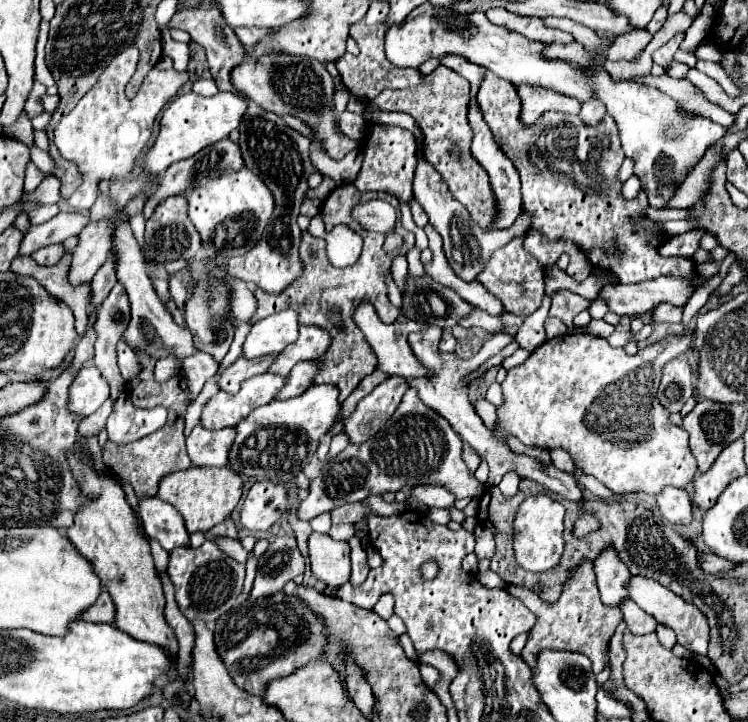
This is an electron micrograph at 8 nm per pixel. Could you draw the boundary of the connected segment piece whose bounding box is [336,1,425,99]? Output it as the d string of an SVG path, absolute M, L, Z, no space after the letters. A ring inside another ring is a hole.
M372 1L368 13L350 27L350 37L358 43L360 55L352 57L346 53L344 57L340 57L340 61L336 61L336 67L340 71L344 85L358 99L372 99L386 88L405 89L424 82L425 76L418 69L394 67L384 57L384 33L386 33L386 29L380 29L380 21L384 21L384 15L388 15L388 3L386 1Z

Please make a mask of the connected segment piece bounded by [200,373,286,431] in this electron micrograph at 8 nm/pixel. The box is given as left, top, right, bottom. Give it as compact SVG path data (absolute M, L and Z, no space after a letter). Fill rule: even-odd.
M270 373L250 377L240 385L236 395L218 391L202 409L200 425L204 429L226 429L236 427L236 421L242 421L252 409L266 405L274 399L274 395L282 389L286 377L276 377Z

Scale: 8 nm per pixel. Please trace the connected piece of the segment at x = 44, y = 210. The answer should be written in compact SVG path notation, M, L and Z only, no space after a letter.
M58 204L41 206L28 213L31 225L45 223L59 213Z

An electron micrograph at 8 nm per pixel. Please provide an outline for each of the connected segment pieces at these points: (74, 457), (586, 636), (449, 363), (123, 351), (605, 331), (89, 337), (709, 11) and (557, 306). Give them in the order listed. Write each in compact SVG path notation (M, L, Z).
M78 451L70 453L70 461L74 477L84 487L84 495L98 495L98 499L80 507L74 525L68 529L68 539L78 549L78 553L92 563L94 573L100 577L104 589L110 593L112 603L116 607L114 627L136 637L138 641L160 645L172 657L172 669L168 669L154 681L154 685L164 691L168 683L180 679L176 671L178 639L174 635L174 629L164 619L164 595L160 591L160 579L156 577L156 567L150 555L148 541L140 533L136 517L130 505L126 503L124 491L116 483L116 479L94 473L90 461Z
M584 560L570 572L568 580L564 583L564 591L554 605L546 605L546 601L540 601L532 591L524 587L508 585L508 591L512 591L514 597L522 599L522 603L528 609L532 609L532 613L536 613L536 623L528 633L526 647L522 649L522 659L530 667L536 665L536 653L540 653L540 649L558 649L558 651L578 651L586 655L592 661L594 673L600 673L604 669L606 649L618 623L623 619L623 614L620 609L608 609L600 605L600 595L594 583L596 576L593 564Z
M434 325L426 327L424 331L410 333L410 335L408 335L408 343L410 343L412 351L416 353L416 357L436 373L436 377L408 379L408 385L418 391L418 397L420 397L430 409L434 409L434 411L440 413L444 419L448 419L448 423L452 425L452 429L454 429L464 441L468 441L468 443L472 445L472 449L476 449L478 455L488 463L490 475L488 475L486 485L488 485L488 487L498 485L498 483L502 481L502 477L504 477L506 471L516 471L520 477L532 479L532 481L540 483L542 487L546 487L548 491L558 493L558 495L564 497L564 499L570 499L570 501L574 501L574 503L582 503L582 501L584 501L582 489L578 487L576 479L574 479L570 473L566 473L566 471L562 471L562 469L556 469L554 465L548 465L548 467L546 467L546 465L542 465L538 459L534 459L534 457L530 457L530 455L518 455L518 453L514 453L504 441L500 441L500 439L482 423L482 419L478 417L474 405L472 405L470 399L468 399L466 375L472 373L476 367L480 367L488 357L492 357L492 355L496 355L498 351L502 351L508 343L512 343L514 337L512 337L512 335L506 335L506 333L494 333L494 335L484 343L484 347L482 347L472 359L464 361L464 359L456 357L454 353L440 353L440 351L438 351L440 335L442 335L442 329L440 329L440 327L434 327Z
M124 341L118 343L118 367L120 367L120 373L124 377L124 381L132 379L136 373L140 373L140 363L136 361L136 355L132 349L128 349L128 345Z
M603 319L601 320L592 320L587 328L583 328L585 332L599 336L599 337L608 337L614 333L614 327L610 327L610 323L606 323Z
M90 327L88 333L76 343L76 369L80 369L82 363L88 361L88 359L94 355L94 341L96 341L94 337L96 337L96 333L94 333L94 329Z
M705 2L697 18L686 31L684 40L680 45L680 50L689 52L692 47L700 43L708 34L714 22L715 11L711 3Z
M560 289L560 291L554 291L550 293L550 299L552 299L552 305L550 305L550 315L554 317L560 317L568 329L572 327L572 319L574 315L578 315L580 311L588 309L590 301L568 291L568 289Z

